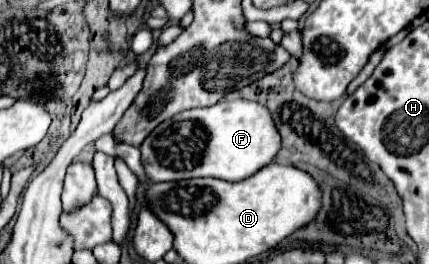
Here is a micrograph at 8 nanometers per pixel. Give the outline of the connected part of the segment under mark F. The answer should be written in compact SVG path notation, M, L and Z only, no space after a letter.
M223 100L209 108L191 108L181 114L175 114L167 122L159 124L151 136L141 144L141 158L151 182L177 182L187 178L213 176L221 180L245 180L259 172L263 166L271 164L281 150L281 134L273 122L273 116L267 106L253 100Z

